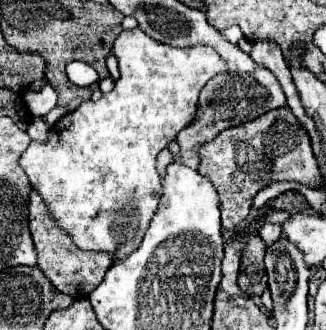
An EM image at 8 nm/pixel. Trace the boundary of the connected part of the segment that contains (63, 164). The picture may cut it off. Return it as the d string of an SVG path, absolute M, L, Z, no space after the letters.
M141 28L125 30L113 44L113 52L117 54L121 72L115 88L99 100L87 100L73 114L63 116L53 124L49 142L31 142L19 164L29 176L33 188L41 194L55 224L71 236L73 244L81 250L107 252L111 254L113 264L119 264L141 246L151 216L159 206L161 176L155 170L157 154L191 124L201 88L207 80L225 70L225 60L209 46L165 46L149 38Z

